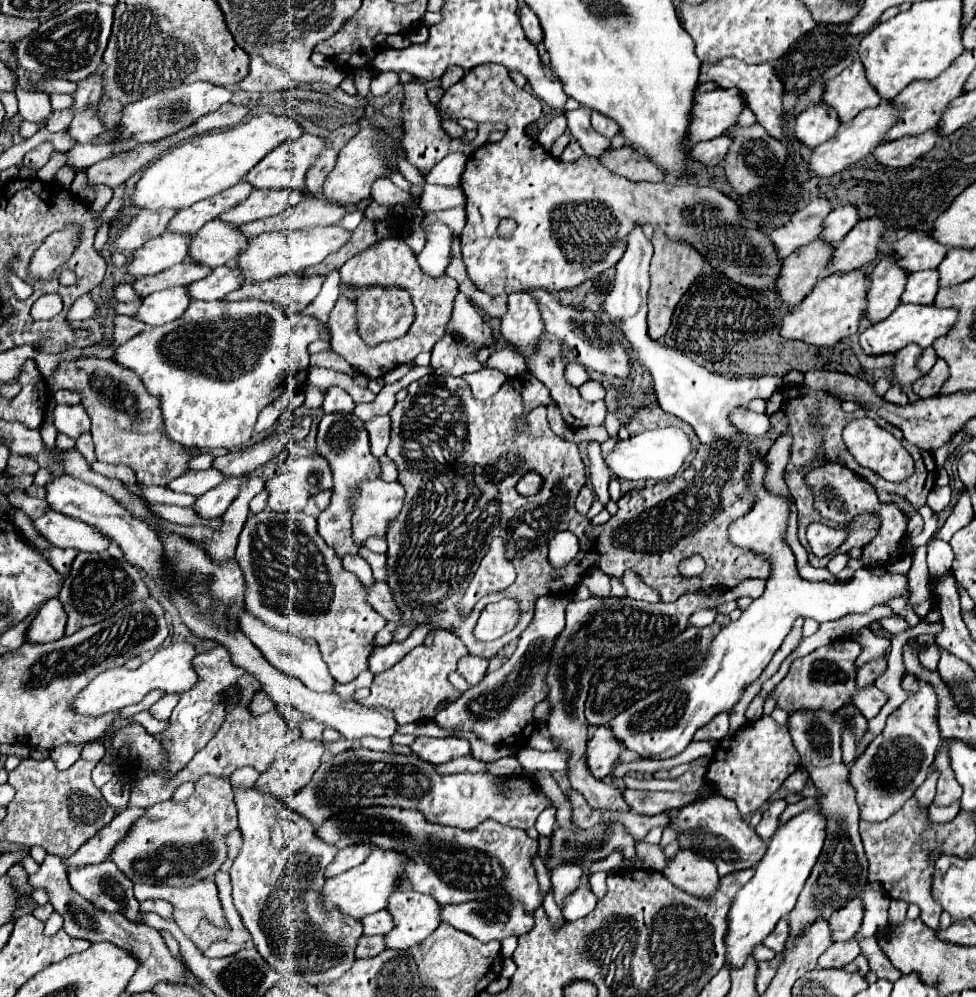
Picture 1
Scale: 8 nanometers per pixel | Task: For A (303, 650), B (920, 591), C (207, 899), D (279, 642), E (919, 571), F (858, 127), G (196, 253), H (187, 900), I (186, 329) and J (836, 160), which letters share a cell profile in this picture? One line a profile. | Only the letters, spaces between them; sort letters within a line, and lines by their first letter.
A D
B E
C H
F J
G
I

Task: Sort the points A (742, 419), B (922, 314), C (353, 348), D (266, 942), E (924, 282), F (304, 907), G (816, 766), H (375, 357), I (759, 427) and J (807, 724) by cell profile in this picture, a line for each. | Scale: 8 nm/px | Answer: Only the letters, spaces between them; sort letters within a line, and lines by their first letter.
A I
B
C H
D F
E
G J

